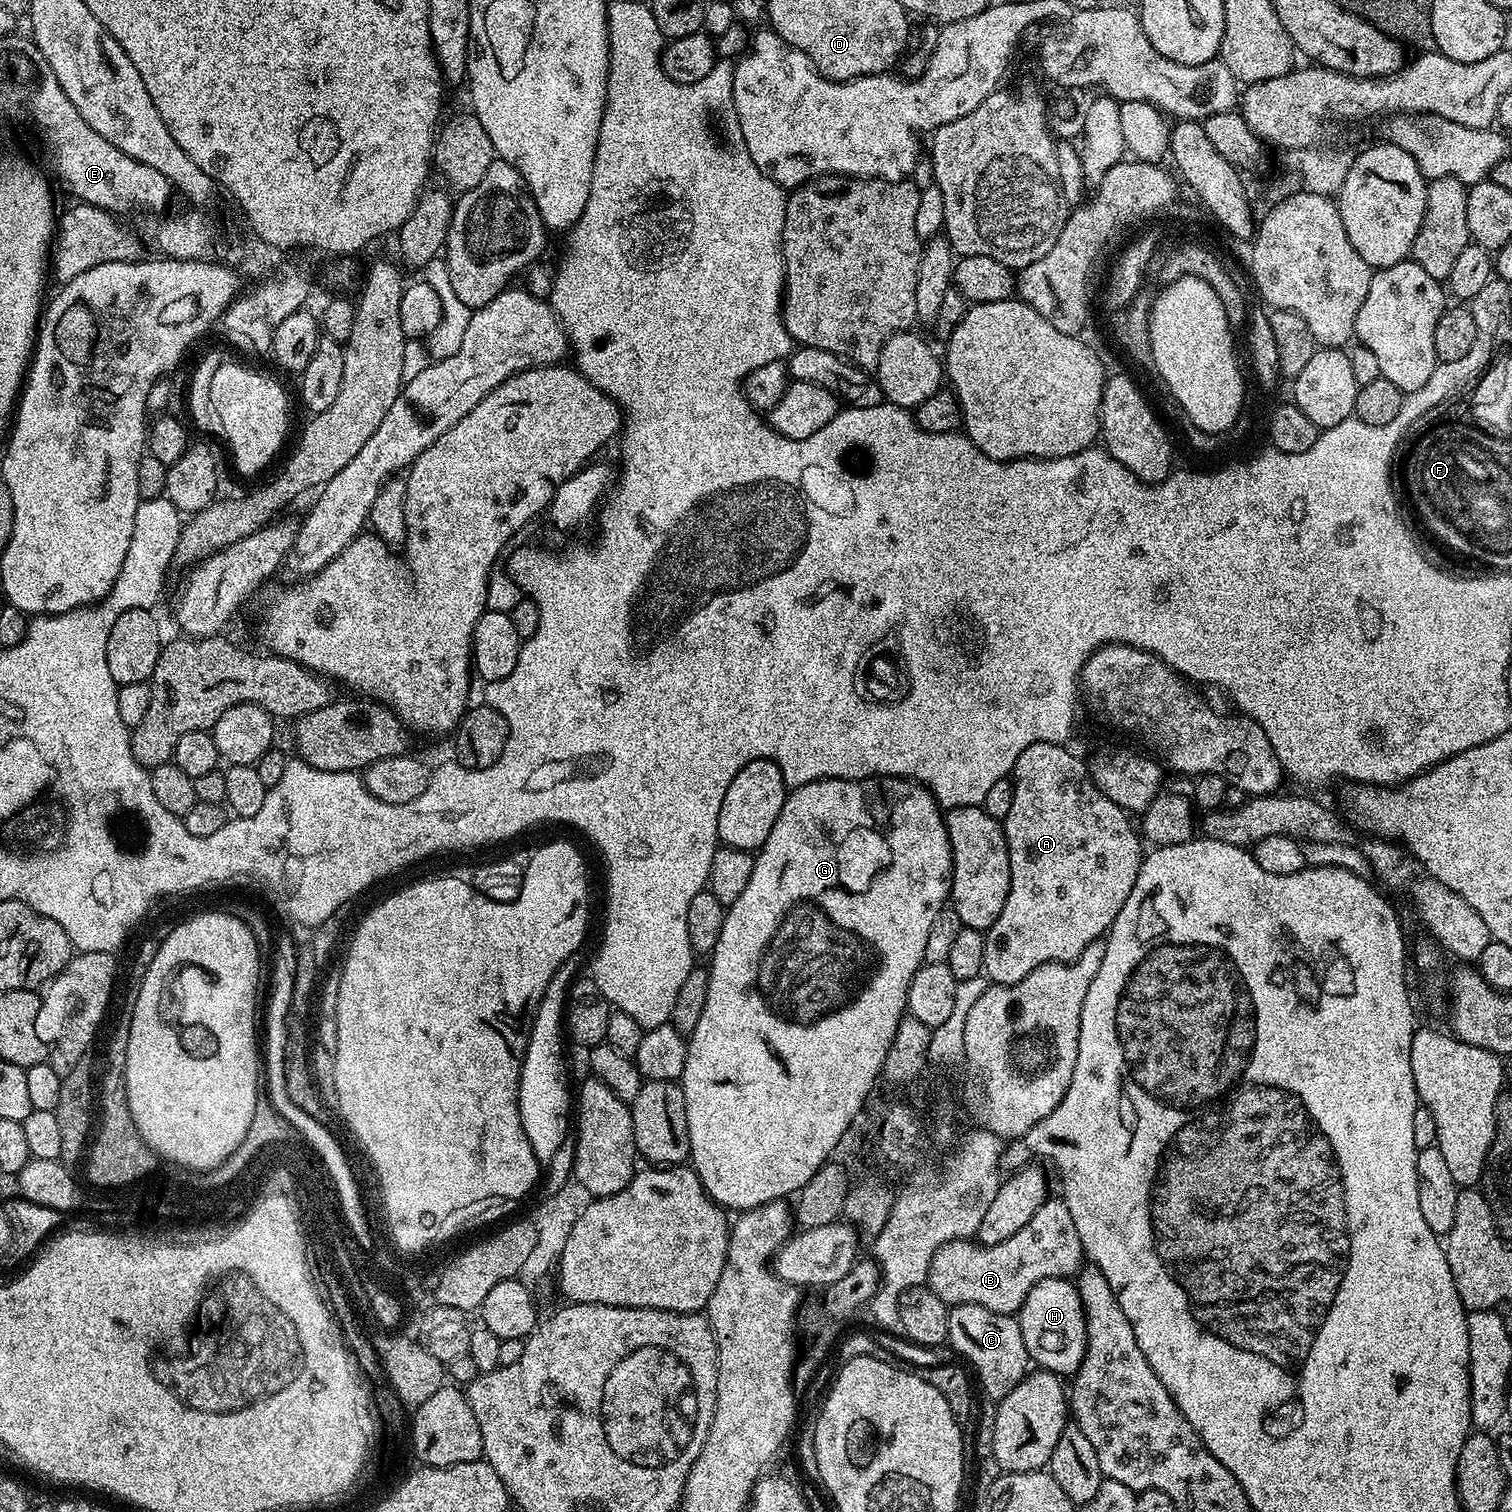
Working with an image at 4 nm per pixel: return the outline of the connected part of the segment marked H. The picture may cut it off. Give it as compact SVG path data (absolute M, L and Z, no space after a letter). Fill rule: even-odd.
M1063 1276L1042 1278L1042 1282L1032 1287L1030 1294L1026 1294L1018 1319L1029 1361L1043 1371L1054 1372L1061 1378L1075 1376L1082 1366L1088 1345L1088 1323L1075 1283Z

